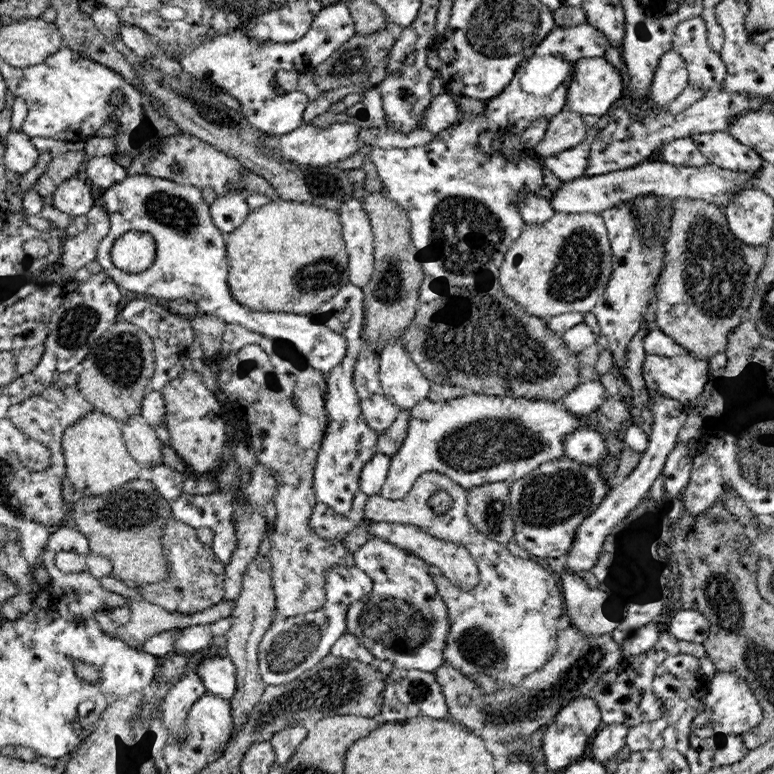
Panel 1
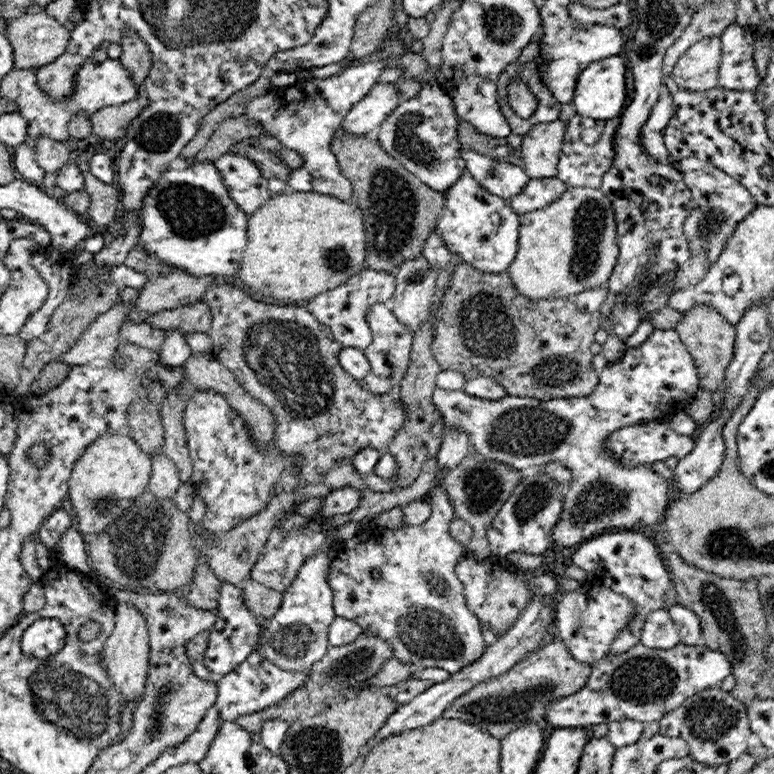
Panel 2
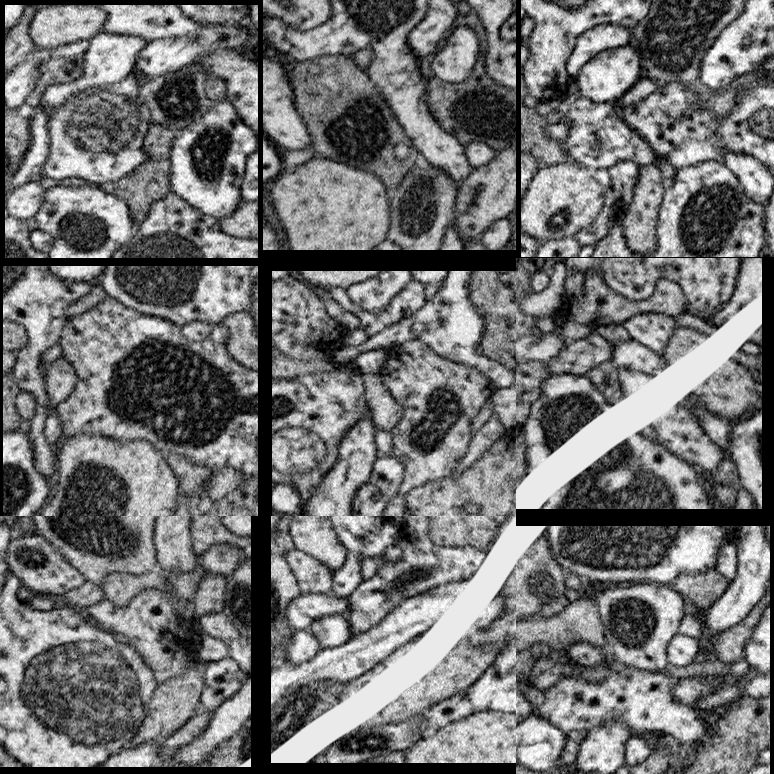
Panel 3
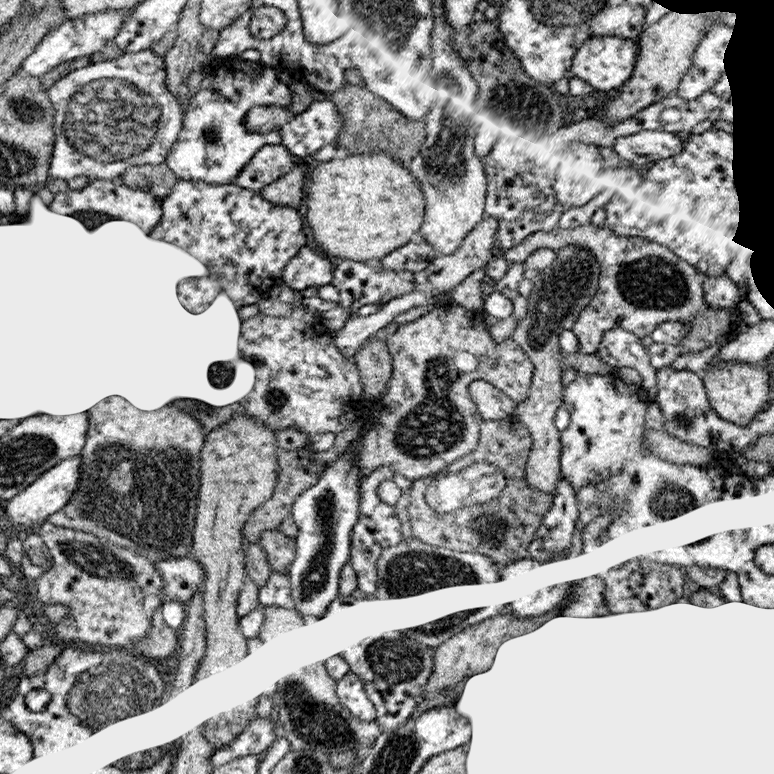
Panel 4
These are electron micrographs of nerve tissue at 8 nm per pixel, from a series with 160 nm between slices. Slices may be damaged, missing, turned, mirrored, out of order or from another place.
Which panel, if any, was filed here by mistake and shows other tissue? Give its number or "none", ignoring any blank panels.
none

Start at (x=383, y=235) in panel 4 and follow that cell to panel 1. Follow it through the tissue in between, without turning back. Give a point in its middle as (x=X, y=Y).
(x=290, y=257)

